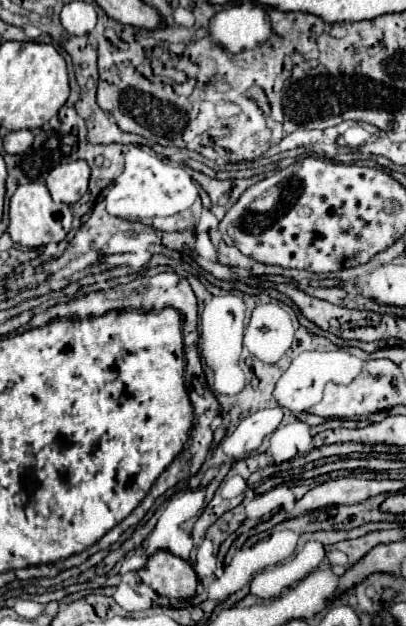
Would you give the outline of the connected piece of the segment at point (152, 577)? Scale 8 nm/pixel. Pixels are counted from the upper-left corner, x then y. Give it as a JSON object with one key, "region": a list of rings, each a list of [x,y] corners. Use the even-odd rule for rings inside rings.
{"region":[[[157,551],[151,555],[147,565],[139,569],[137,575],[157,595],[169,599],[191,599],[197,589],[197,575],[193,567],[167,551]]]}

